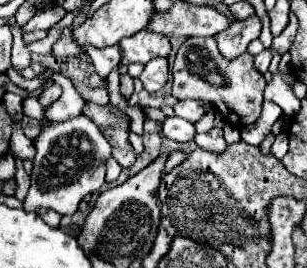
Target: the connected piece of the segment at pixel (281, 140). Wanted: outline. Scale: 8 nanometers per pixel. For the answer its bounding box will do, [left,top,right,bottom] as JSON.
[271,135,289,159]

